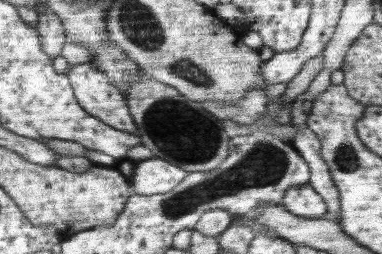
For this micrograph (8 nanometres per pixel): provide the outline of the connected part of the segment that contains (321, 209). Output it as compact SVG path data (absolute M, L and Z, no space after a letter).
M309 183L294 185L287 189L282 197L281 205L292 215L306 217L306 219L324 218L327 213L324 198L316 193Z

